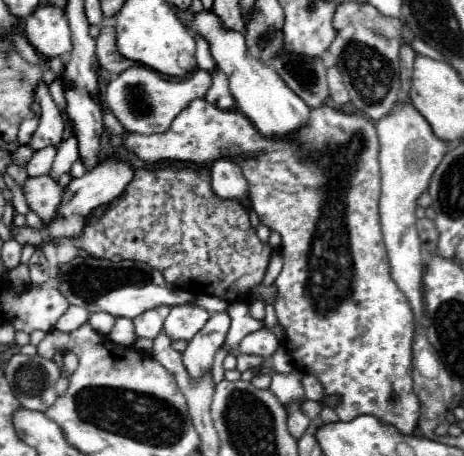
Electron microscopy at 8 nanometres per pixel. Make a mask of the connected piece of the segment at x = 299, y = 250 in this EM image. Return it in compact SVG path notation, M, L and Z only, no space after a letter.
M203 98L193 100L187 108L183 108L183 112L171 122L171 126L167 128L167 132L161 134L129 134L125 138L125 148L135 152L141 160L145 162L159 162L159 160L181 160L181 162L213 162L219 156L227 156L233 158L241 170L243 176L249 182L249 192L251 192L251 202L253 208L259 216L259 220L271 228L273 232L281 234L281 256L283 256L283 270L275 280L275 288L277 288L277 298L275 298L275 312L277 312L277 320L279 324L285 328L287 334L287 352L291 354L295 366L301 366L303 372L313 374L323 390L325 390L325 398L329 396L337 396L337 404L335 404L335 412L339 420L348 422L359 414L371 414L377 420L381 420L383 424L391 424L395 426L401 434L415 434L417 430L417 422L419 422L419 400L413 394L413 366L411 366L411 344L413 344L413 328L415 328L415 320L413 320L413 310L409 306L409 300L405 298L405 294L397 288L397 284L393 282L391 274L389 274L389 262L387 262L387 252L385 252L385 244L381 238L381 228L379 228L379 212L377 212L377 204L379 204L379 188L381 188L381 180L379 180L379 140L377 140L377 130L375 124L371 120L367 120L365 116L359 114L345 114L341 110L335 110L331 106L323 106L317 110L311 110L311 118L309 124L305 128L301 128L295 134L289 134L283 140L269 140L263 138L255 126L251 124L251 120L247 116L243 116L237 110L219 110L213 104L209 104Z

